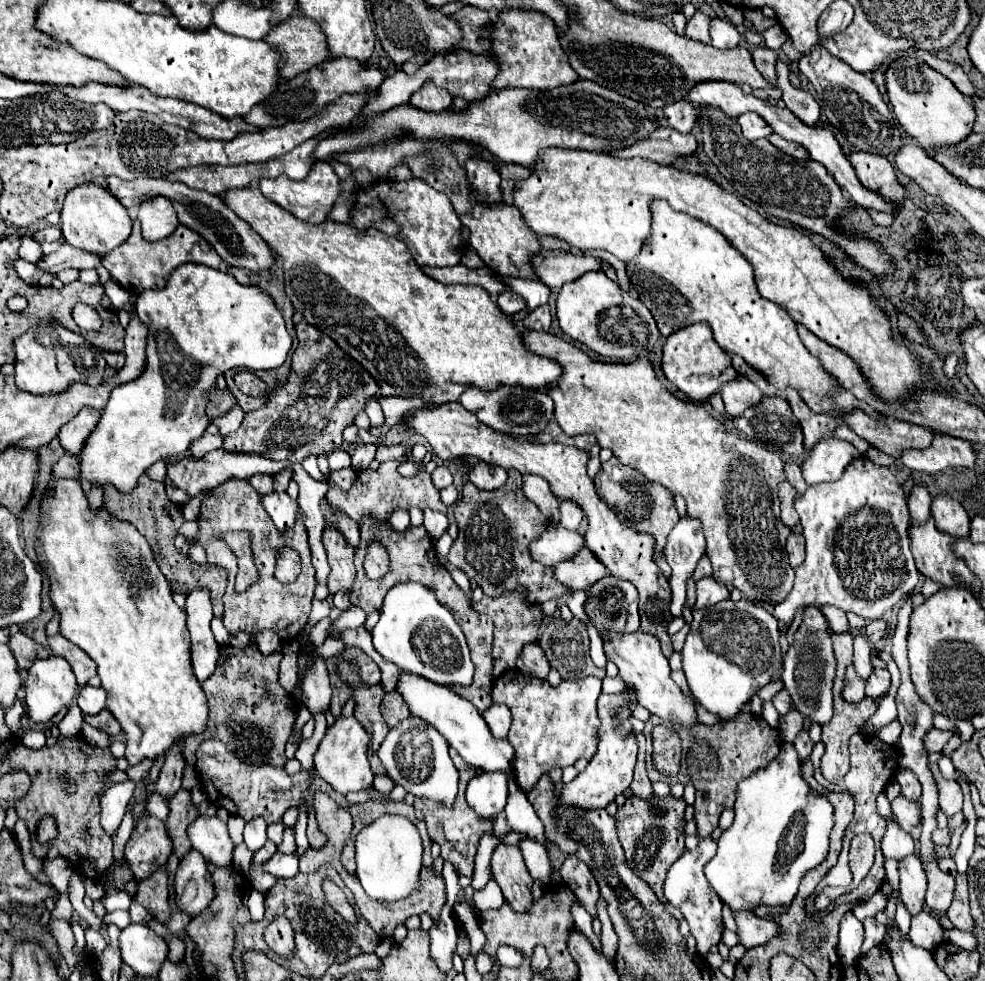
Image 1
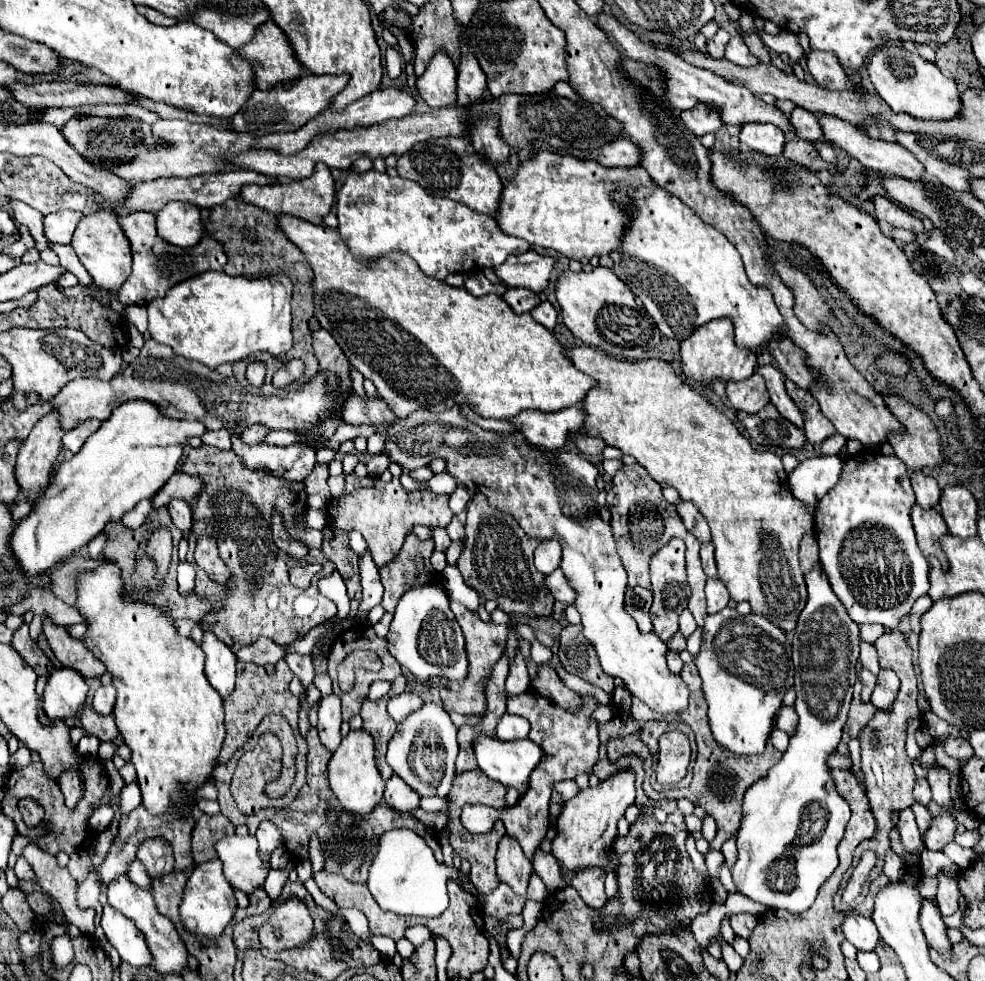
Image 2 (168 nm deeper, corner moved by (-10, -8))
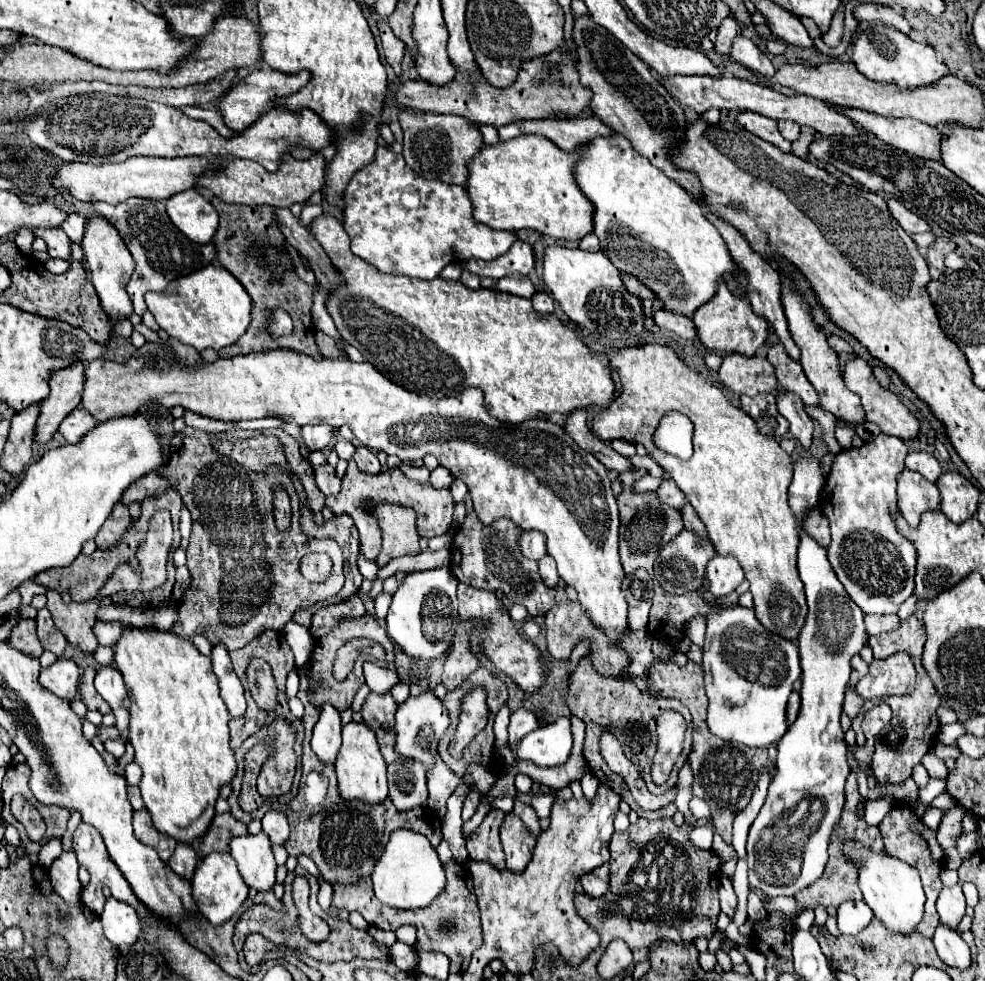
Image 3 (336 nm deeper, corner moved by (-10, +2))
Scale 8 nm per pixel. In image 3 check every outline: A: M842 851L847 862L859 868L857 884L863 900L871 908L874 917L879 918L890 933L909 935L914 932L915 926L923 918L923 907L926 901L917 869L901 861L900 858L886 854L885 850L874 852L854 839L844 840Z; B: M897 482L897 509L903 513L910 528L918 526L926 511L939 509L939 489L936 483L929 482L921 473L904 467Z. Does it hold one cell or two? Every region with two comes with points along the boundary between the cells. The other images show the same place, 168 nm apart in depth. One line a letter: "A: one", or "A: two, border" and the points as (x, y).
A: one
B: one

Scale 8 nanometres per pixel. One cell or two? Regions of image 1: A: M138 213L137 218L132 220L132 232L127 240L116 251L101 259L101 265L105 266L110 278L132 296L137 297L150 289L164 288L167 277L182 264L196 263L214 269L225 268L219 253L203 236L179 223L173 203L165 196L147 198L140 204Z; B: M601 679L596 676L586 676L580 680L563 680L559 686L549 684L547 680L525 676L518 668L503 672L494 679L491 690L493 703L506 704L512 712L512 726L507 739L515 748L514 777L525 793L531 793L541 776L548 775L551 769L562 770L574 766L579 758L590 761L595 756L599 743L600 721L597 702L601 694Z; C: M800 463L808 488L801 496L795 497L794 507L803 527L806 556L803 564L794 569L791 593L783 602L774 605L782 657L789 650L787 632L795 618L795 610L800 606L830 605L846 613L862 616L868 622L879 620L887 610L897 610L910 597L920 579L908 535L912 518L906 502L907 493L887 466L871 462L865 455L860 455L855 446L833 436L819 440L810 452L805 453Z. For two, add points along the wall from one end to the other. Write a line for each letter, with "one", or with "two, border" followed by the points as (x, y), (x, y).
A: two, border (137, 217), (141, 234), (147, 240), (166, 237), (179, 223)
B: one
C: two, border (859, 455), (843, 469), (842, 474), (836, 479), (808, 487)

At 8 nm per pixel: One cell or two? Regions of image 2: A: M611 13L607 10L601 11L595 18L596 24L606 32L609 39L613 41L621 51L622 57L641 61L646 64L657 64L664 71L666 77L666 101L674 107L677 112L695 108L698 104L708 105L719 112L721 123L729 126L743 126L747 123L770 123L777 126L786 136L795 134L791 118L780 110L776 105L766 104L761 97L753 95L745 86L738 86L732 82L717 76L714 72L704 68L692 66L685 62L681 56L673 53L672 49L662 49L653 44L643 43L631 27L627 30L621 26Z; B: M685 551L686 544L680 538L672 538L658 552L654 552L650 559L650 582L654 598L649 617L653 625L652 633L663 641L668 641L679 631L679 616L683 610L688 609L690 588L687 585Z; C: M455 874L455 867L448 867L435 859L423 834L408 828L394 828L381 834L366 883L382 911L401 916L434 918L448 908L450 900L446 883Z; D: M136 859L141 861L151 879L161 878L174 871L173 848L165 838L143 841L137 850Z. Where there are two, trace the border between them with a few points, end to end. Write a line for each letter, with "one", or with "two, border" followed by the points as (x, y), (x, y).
A: one
B: one
C: one
D: one

